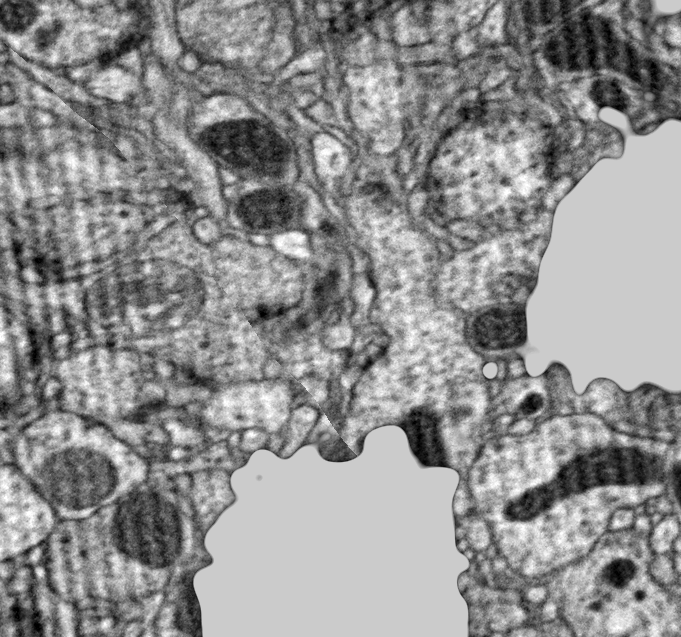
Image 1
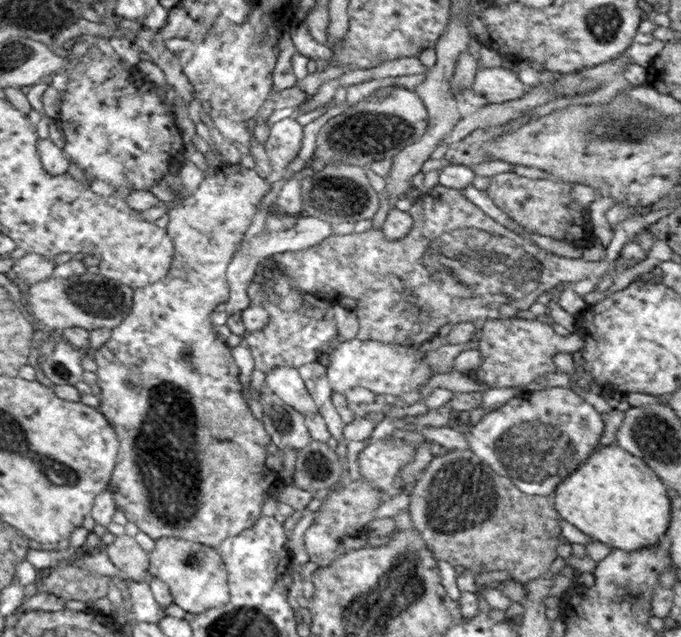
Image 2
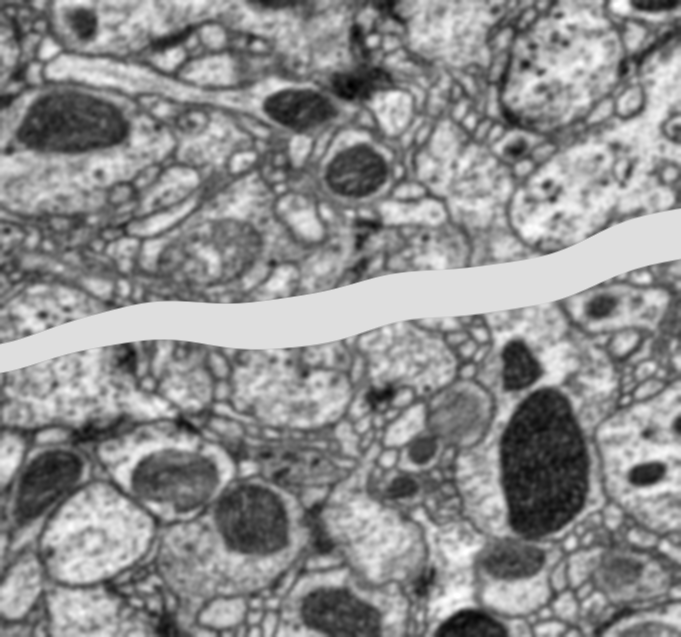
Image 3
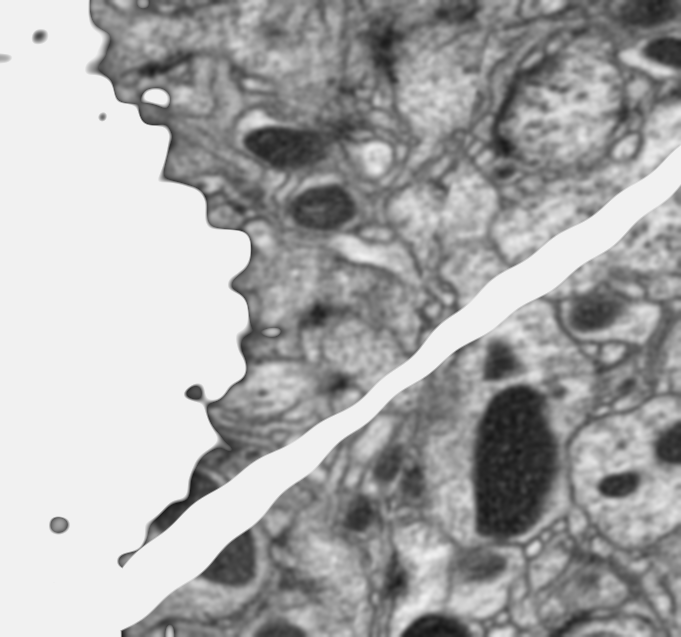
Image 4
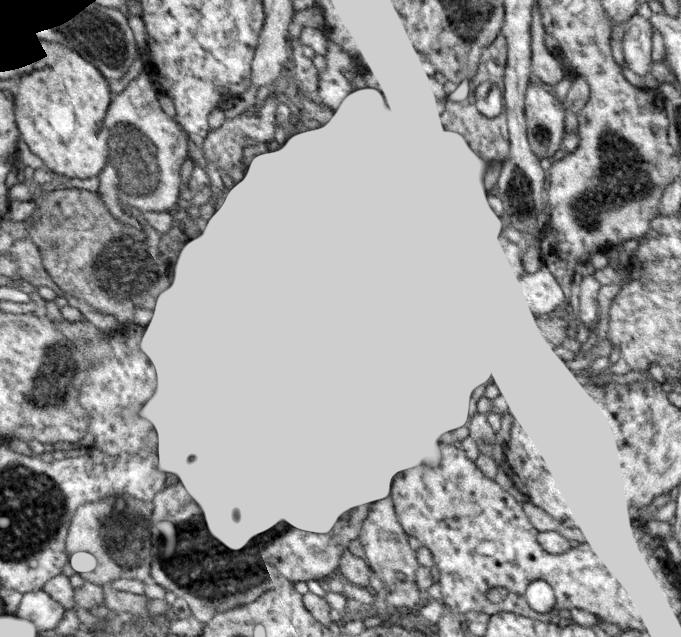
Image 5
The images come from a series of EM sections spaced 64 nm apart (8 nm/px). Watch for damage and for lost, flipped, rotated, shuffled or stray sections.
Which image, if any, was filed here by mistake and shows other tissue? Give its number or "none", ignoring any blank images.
none

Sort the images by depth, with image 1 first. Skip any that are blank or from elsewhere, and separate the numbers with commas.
1, 2, 4, 3, 5

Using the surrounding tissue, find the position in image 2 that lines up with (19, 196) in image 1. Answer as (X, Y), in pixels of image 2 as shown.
(615, 176)

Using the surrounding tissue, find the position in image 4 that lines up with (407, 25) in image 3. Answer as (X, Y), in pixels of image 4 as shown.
(399, 85)

